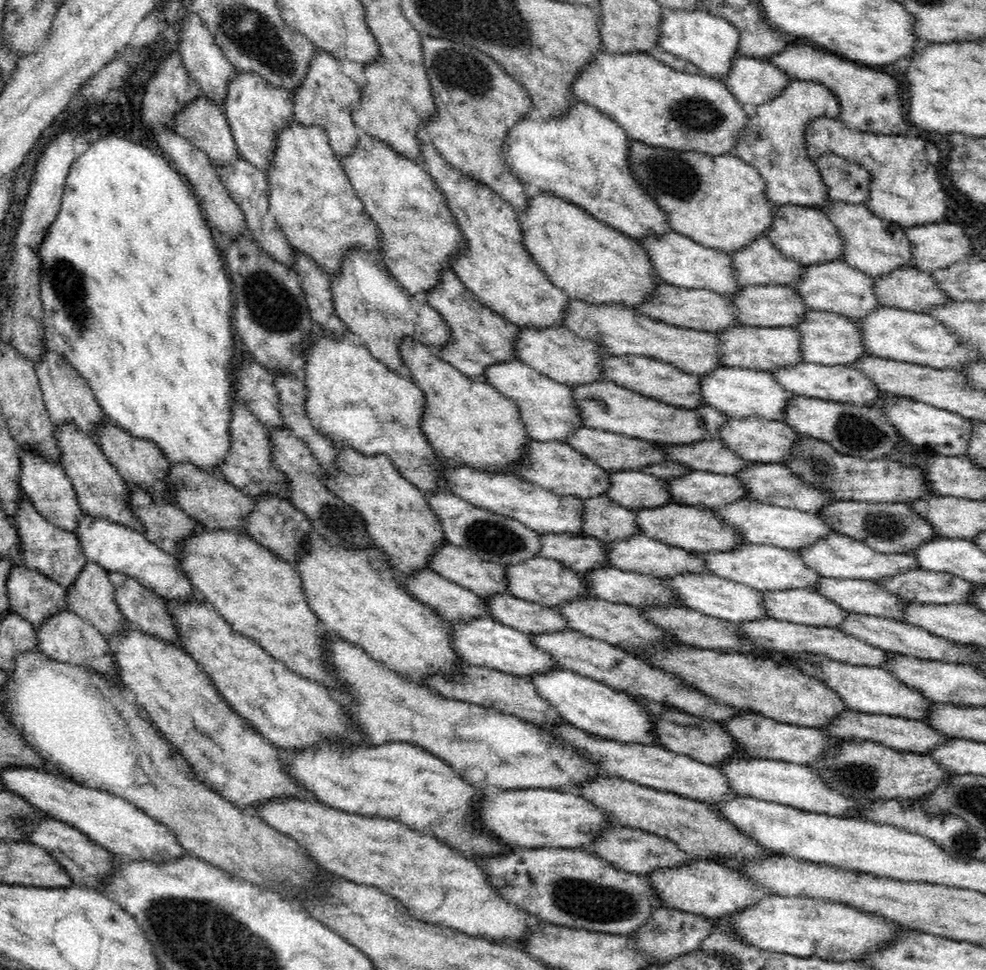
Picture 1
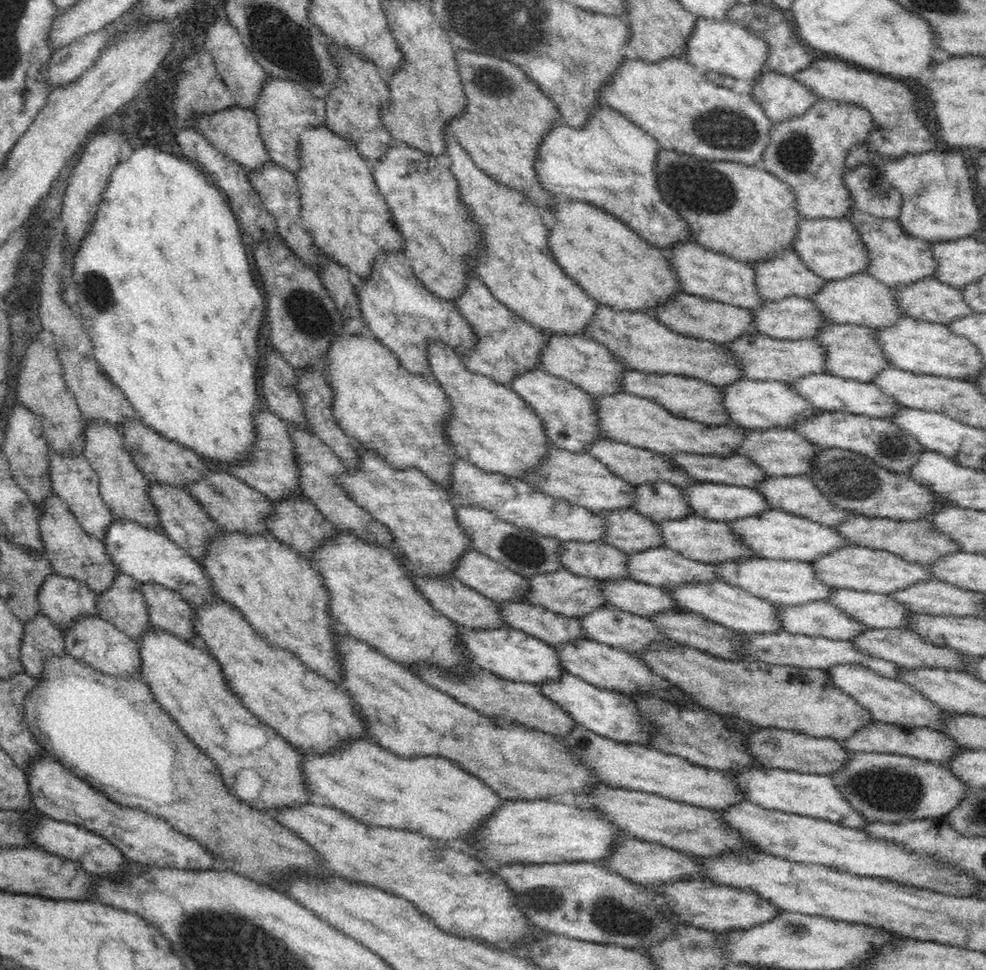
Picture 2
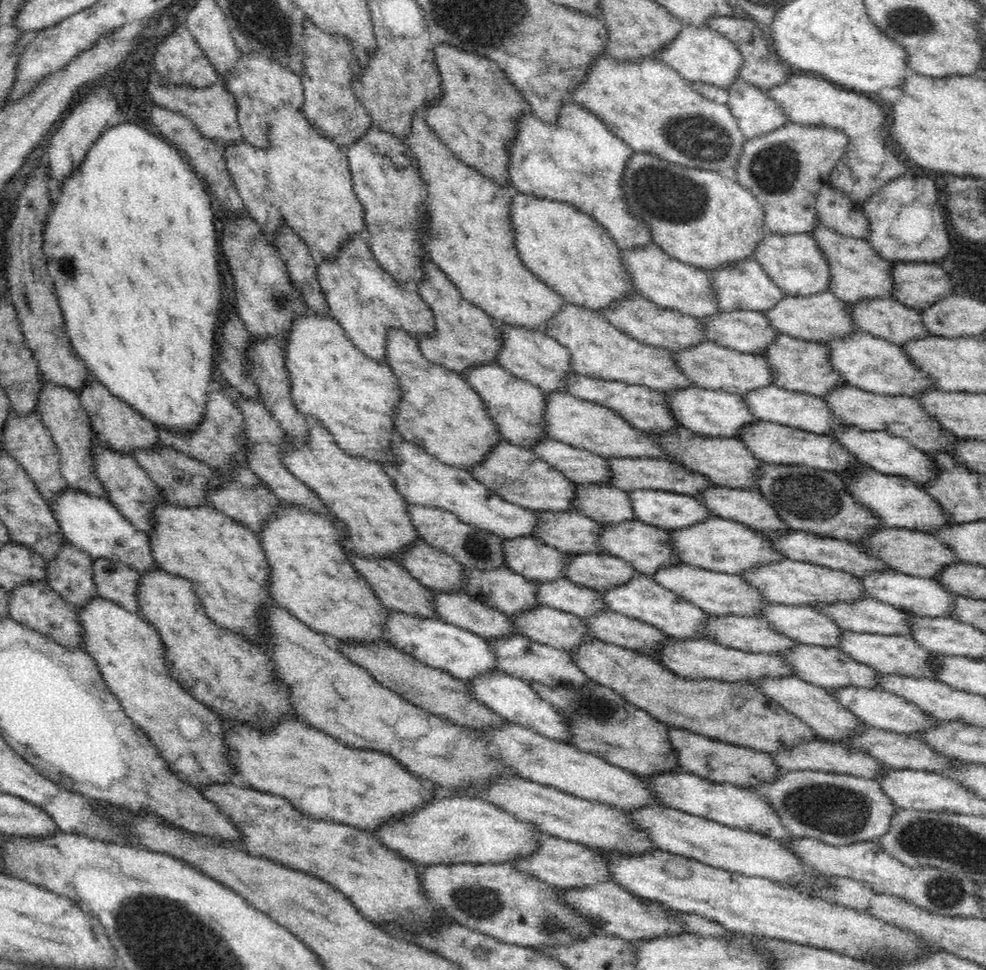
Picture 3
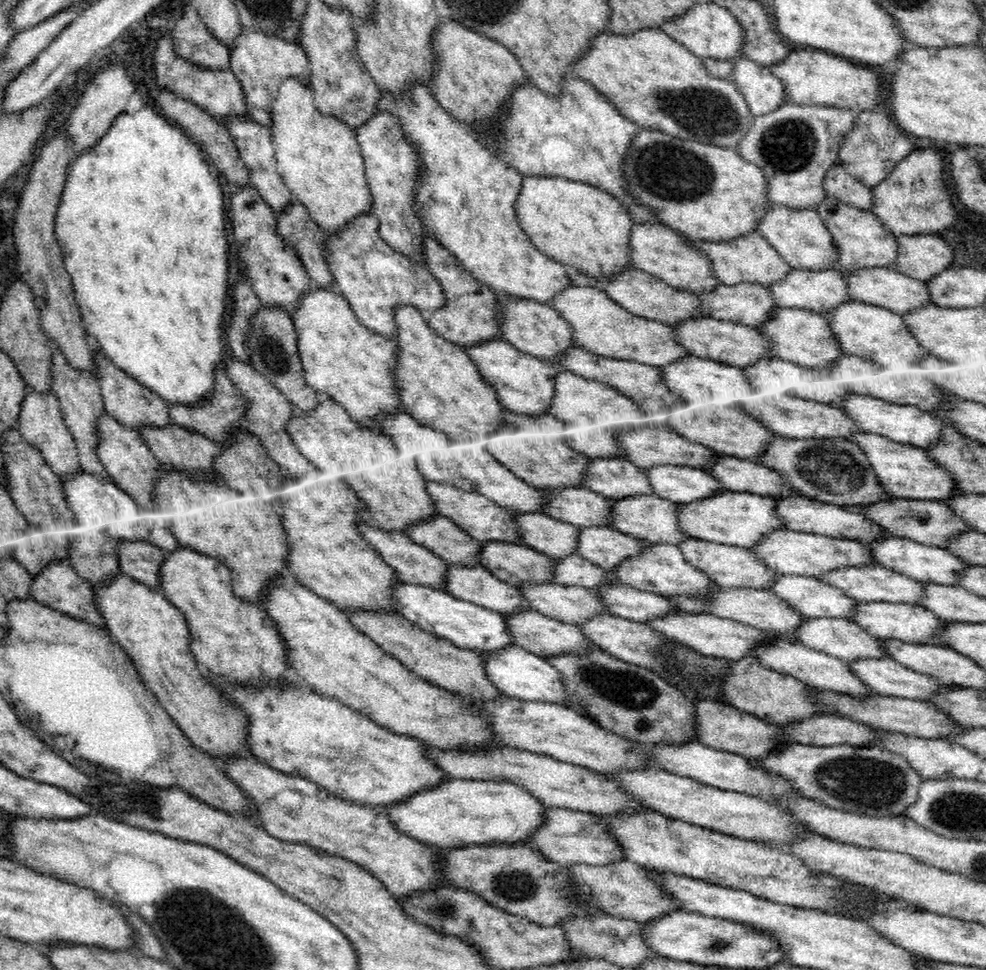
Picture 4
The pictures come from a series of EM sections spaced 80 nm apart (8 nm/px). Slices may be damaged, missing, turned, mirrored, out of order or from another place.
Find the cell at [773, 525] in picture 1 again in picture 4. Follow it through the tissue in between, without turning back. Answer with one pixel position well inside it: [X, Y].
[735, 518]

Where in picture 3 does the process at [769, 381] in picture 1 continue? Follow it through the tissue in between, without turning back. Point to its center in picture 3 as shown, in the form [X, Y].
[713, 414]

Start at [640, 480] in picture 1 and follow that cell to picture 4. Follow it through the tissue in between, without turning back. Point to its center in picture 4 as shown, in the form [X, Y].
[614, 478]

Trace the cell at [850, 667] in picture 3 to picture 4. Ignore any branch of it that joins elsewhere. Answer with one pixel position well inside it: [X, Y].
[839, 638]

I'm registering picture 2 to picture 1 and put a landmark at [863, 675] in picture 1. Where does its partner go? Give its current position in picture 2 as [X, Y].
[903, 692]

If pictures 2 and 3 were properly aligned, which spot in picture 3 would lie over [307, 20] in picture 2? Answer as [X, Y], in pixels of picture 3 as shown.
[297, 11]

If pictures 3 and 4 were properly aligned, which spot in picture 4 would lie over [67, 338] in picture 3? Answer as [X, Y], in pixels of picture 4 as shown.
[87, 332]

